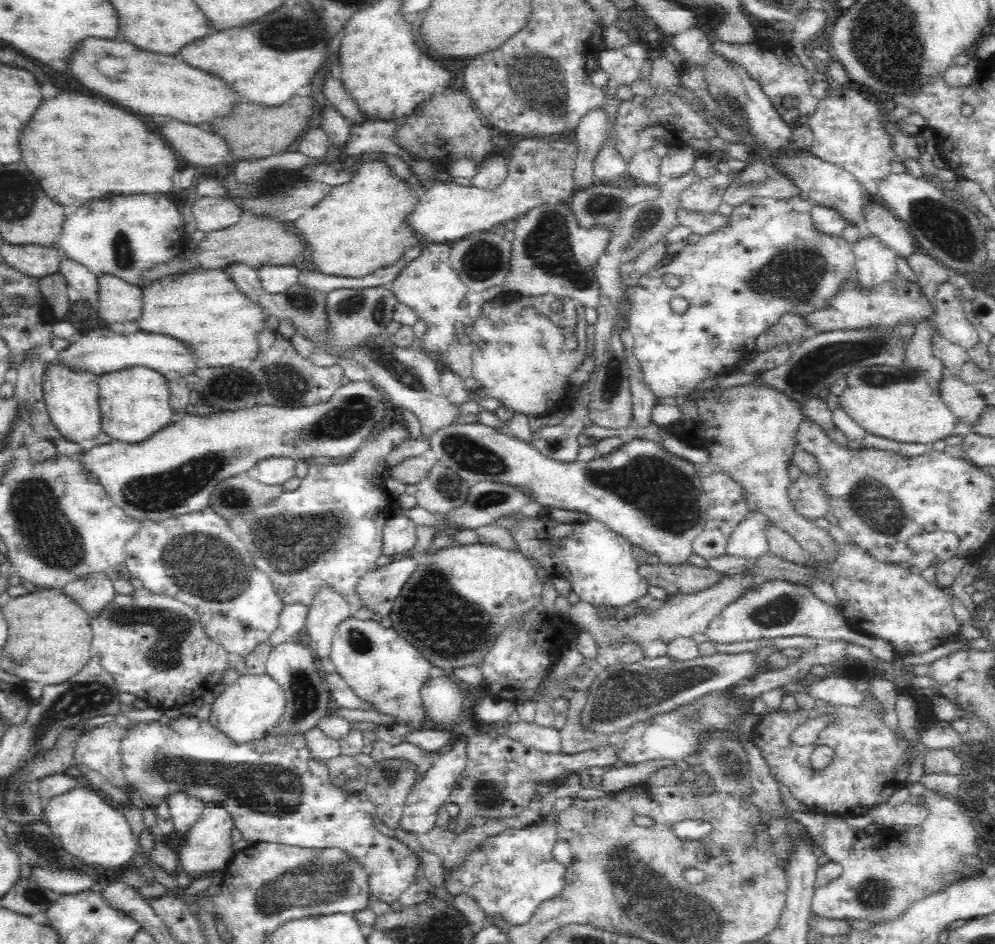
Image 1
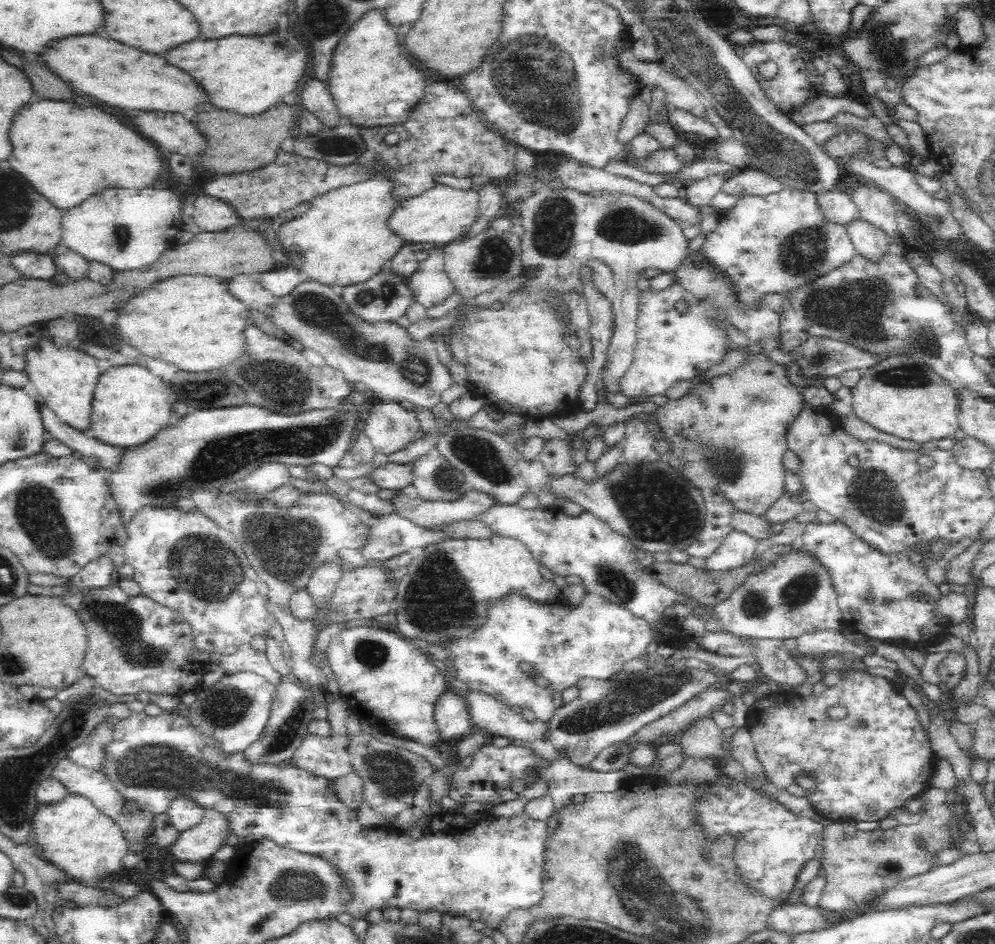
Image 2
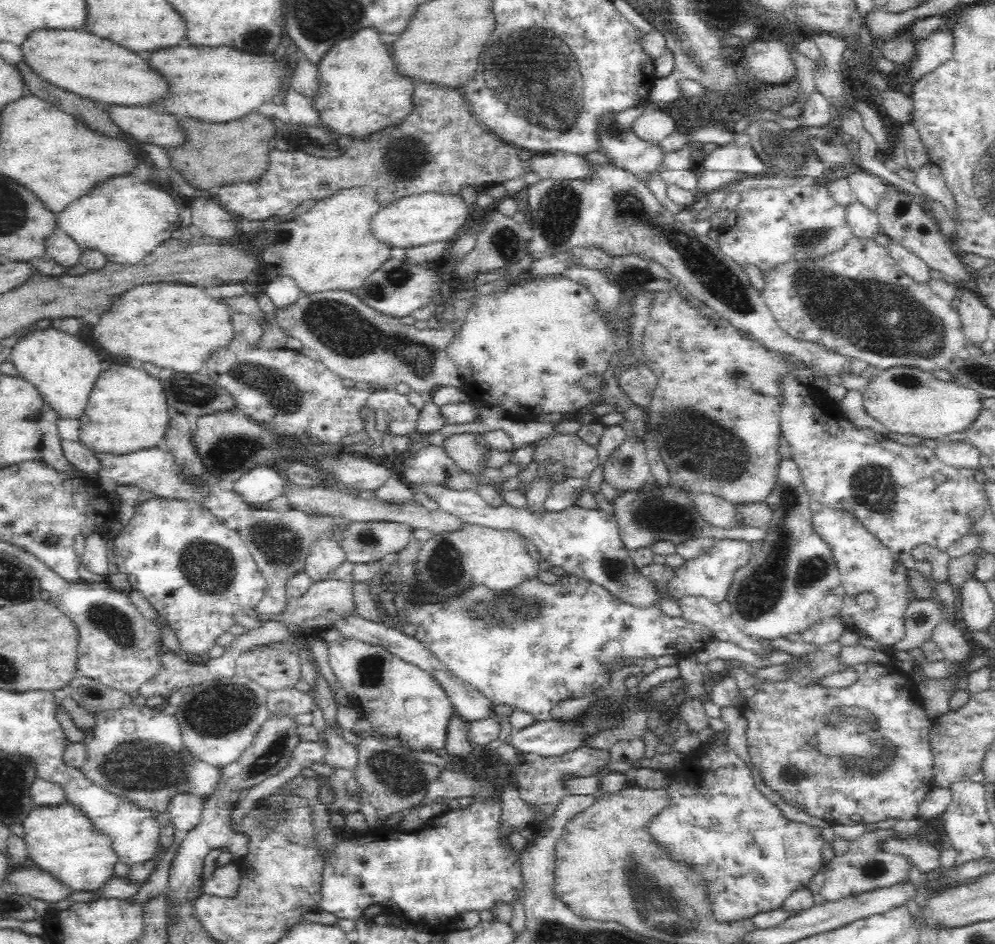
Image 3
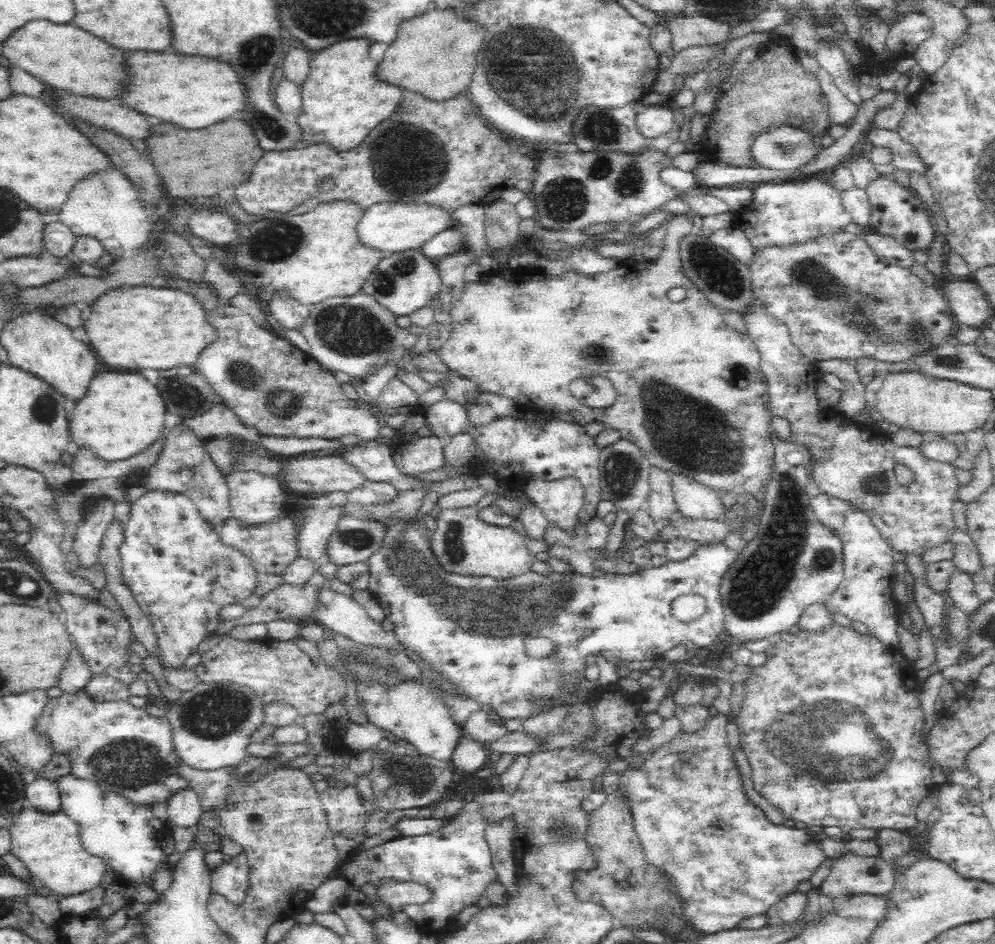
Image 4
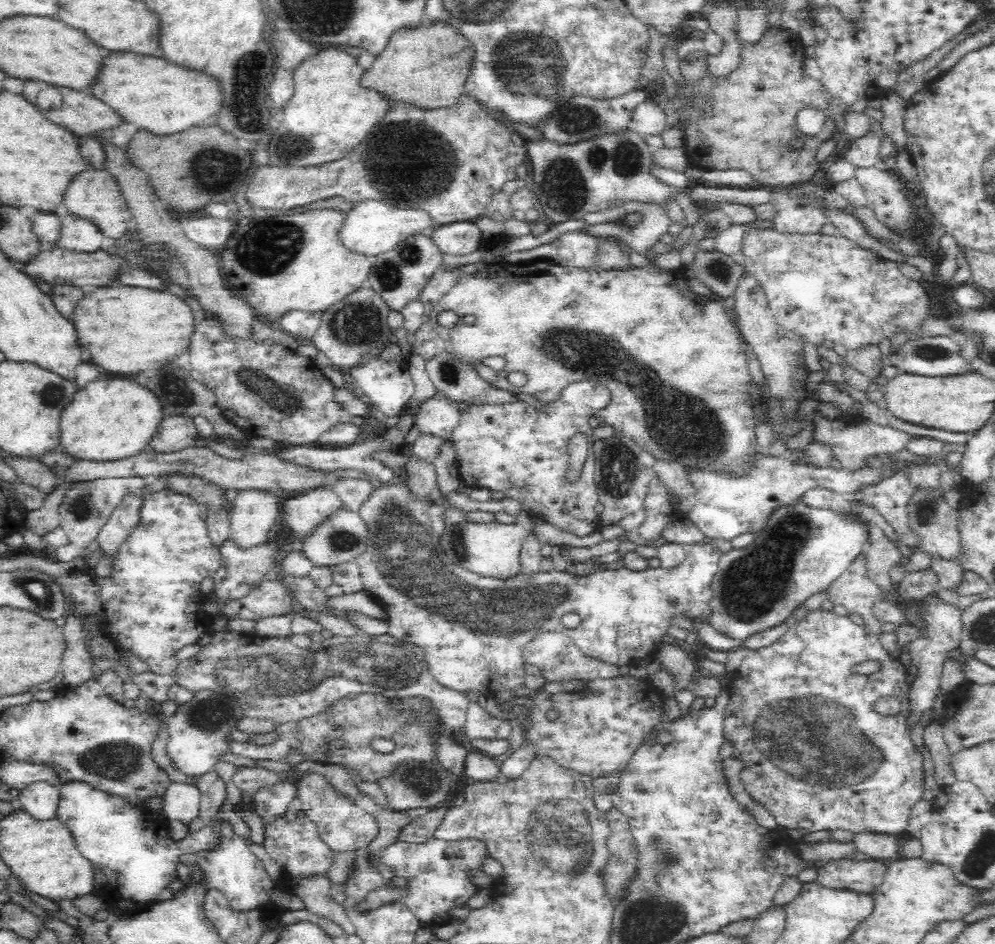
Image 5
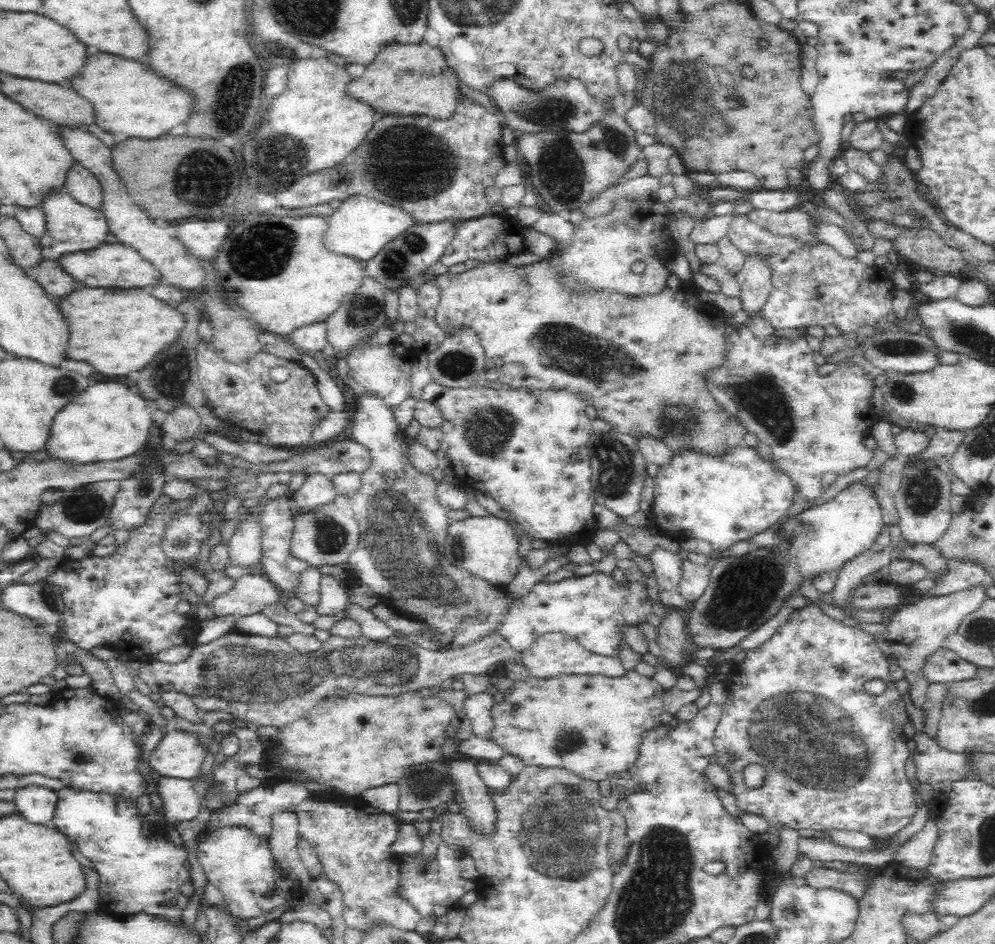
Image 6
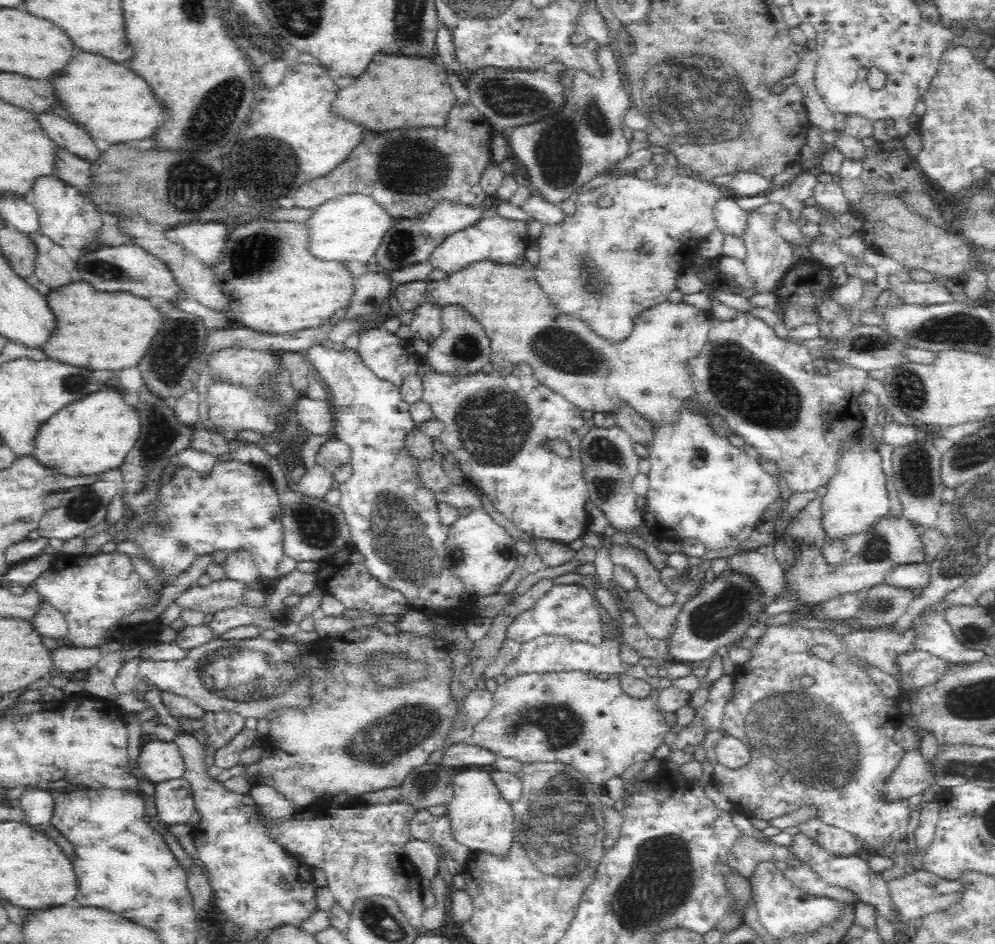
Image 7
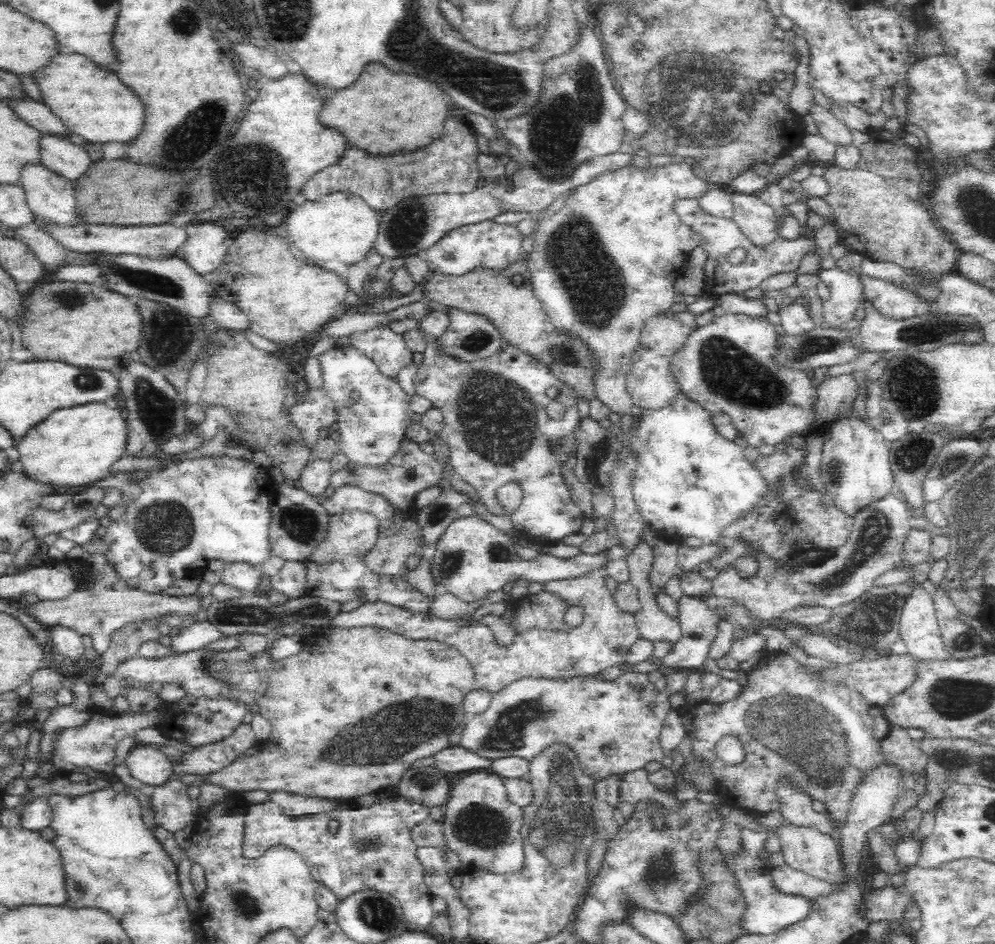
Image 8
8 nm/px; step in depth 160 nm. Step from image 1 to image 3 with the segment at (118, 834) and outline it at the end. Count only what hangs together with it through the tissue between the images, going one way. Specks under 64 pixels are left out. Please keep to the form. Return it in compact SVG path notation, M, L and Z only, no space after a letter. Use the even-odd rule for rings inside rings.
M65 800L55 807L31 808L22 820L22 824L24 827L22 839L26 844L26 853L31 862L34 862L38 869L48 873L48 876L60 881L62 887L66 887L72 893L80 890L96 890L115 876L114 868L118 860L110 849L109 840L105 836L97 835L91 829L91 824L82 811L77 811L68 801Z

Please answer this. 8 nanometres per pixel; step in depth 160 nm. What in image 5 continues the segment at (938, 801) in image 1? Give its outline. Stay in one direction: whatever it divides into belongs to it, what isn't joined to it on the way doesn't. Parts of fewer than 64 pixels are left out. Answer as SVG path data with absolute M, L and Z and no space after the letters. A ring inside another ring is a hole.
M830 860L817 869L814 883L832 890L848 890L869 895L884 880L886 862L877 860Z

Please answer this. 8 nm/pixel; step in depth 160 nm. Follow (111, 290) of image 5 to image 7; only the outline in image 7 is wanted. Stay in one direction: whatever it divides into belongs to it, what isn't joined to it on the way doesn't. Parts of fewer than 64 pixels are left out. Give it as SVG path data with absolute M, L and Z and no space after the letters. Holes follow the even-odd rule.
M72 280L68 284L57 286L45 294L45 299L55 316L55 325L41 346L43 353L48 359L66 362L75 367L82 366L88 370L122 370L138 364L160 322L160 316L150 306L149 300L136 298L126 292L100 292L86 280L83 282Z

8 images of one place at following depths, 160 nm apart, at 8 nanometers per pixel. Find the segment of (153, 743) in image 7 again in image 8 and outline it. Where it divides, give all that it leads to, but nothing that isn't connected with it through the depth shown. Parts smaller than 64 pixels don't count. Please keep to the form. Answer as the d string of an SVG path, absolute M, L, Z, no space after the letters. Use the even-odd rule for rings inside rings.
M135 745L125 758L132 778L148 786L160 786L174 774L169 758L153 745Z

